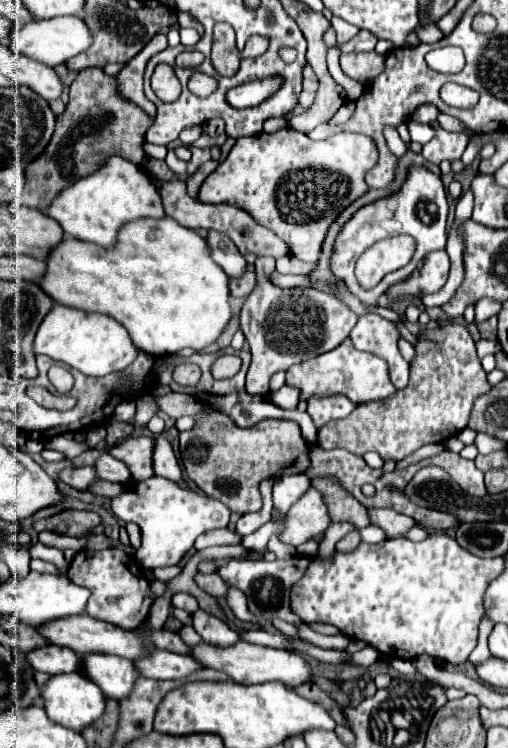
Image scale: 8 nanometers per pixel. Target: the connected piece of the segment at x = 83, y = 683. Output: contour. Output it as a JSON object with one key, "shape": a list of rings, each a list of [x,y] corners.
{"shape":[[[71,672],[71,674],[63,674],[63,676],[51,676],[51,680],[47,680],[43,686],[39,686],[39,690],[41,690],[41,700],[43,700],[43,708],[45,708],[47,716],[55,724],[67,726],[75,732],[81,732],[85,726],[89,726],[91,722],[101,718],[105,712],[103,692],[89,678],[81,676],[79,672]]]}

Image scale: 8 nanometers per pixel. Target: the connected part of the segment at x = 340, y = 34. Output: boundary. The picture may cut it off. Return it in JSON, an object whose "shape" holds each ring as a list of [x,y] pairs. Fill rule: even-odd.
{"shape":[[[335,16],[331,18],[331,26],[333,26],[335,32],[337,32],[337,46],[333,46],[335,52],[341,52],[339,46],[345,44],[345,42],[349,42],[349,40],[359,32],[359,28],[355,28],[355,26],[351,26],[351,24],[347,24],[345,20],[339,20],[339,18],[335,18]]]}

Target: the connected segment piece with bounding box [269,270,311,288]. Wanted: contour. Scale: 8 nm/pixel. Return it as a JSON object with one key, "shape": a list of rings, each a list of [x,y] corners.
{"shape":[[[277,270],[269,276],[269,280],[271,280],[271,284],[275,284],[275,286],[281,286],[281,288],[295,288],[295,286],[311,286],[309,284],[309,280],[305,278],[305,276],[283,276],[283,274],[279,274]]]}

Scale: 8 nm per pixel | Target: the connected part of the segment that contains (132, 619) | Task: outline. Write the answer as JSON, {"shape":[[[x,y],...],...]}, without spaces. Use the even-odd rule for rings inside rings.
{"shape":[[[117,548],[99,550],[99,552],[93,550],[77,552],[69,564],[67,576],[73,584],[91,590],[91,598],[87,600],[87,608],[85,608],[87,616],[93,616],[103,622],[111,622],[123,630],[133,630],[139,624],[143,624],[155,600],[155,596],[149,592],[149,582],[141,574],[137,562],[129,554]]]}

